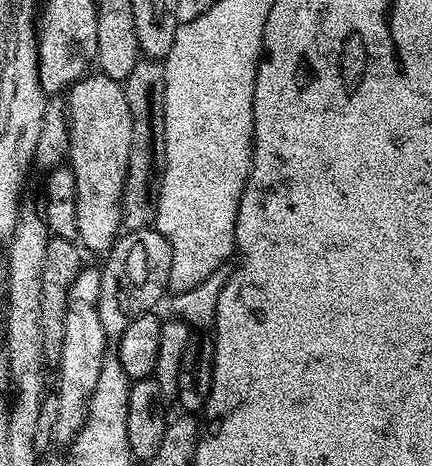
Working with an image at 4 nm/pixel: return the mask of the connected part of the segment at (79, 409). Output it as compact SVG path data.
M80 269L79 275L69 288L67 311L65 312L65 332L63 343L57 355L59 361L59 387L53 390L57 400L57 422L53 427L56 443L71 443L76 432L85 424L87 405L97 386L97 376L101 374L103 360L108 355L109 336L101 328L101 316L97 312L97 300L101 292L100 271Z

